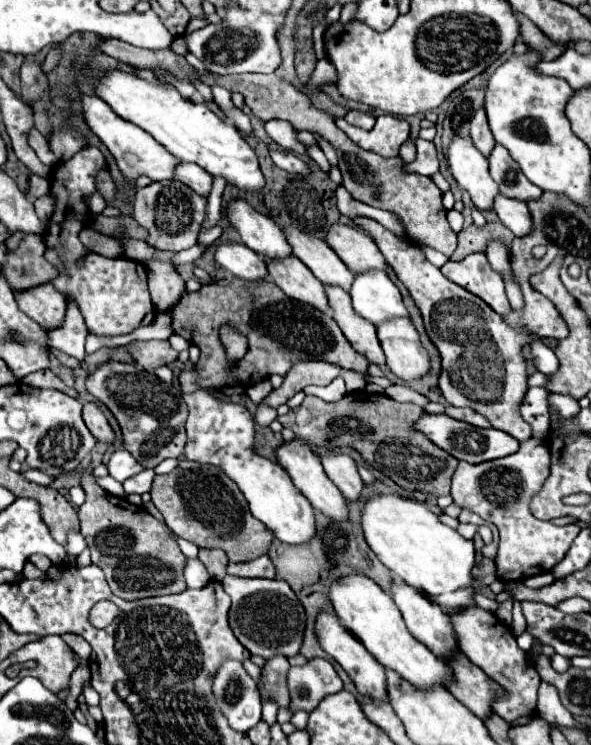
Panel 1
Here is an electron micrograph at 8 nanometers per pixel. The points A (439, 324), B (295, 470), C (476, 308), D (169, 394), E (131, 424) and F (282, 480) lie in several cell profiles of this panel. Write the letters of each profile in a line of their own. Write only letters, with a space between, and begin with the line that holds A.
A C
B
D E
F

